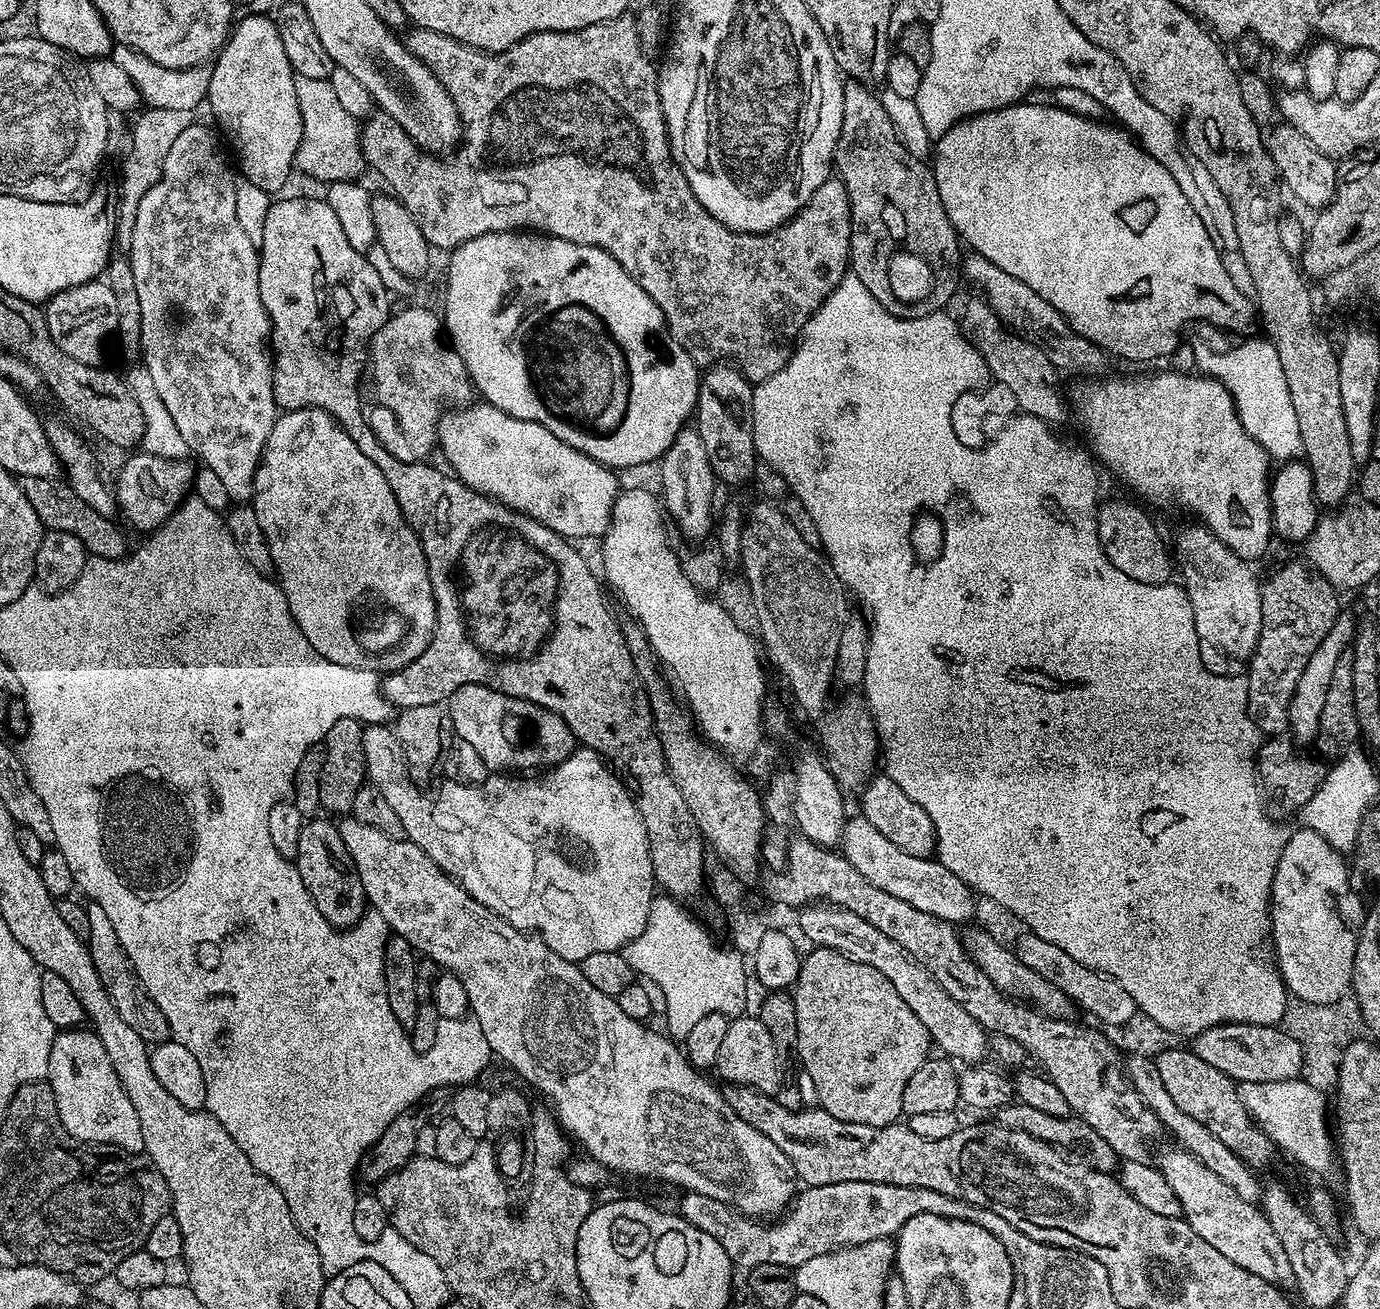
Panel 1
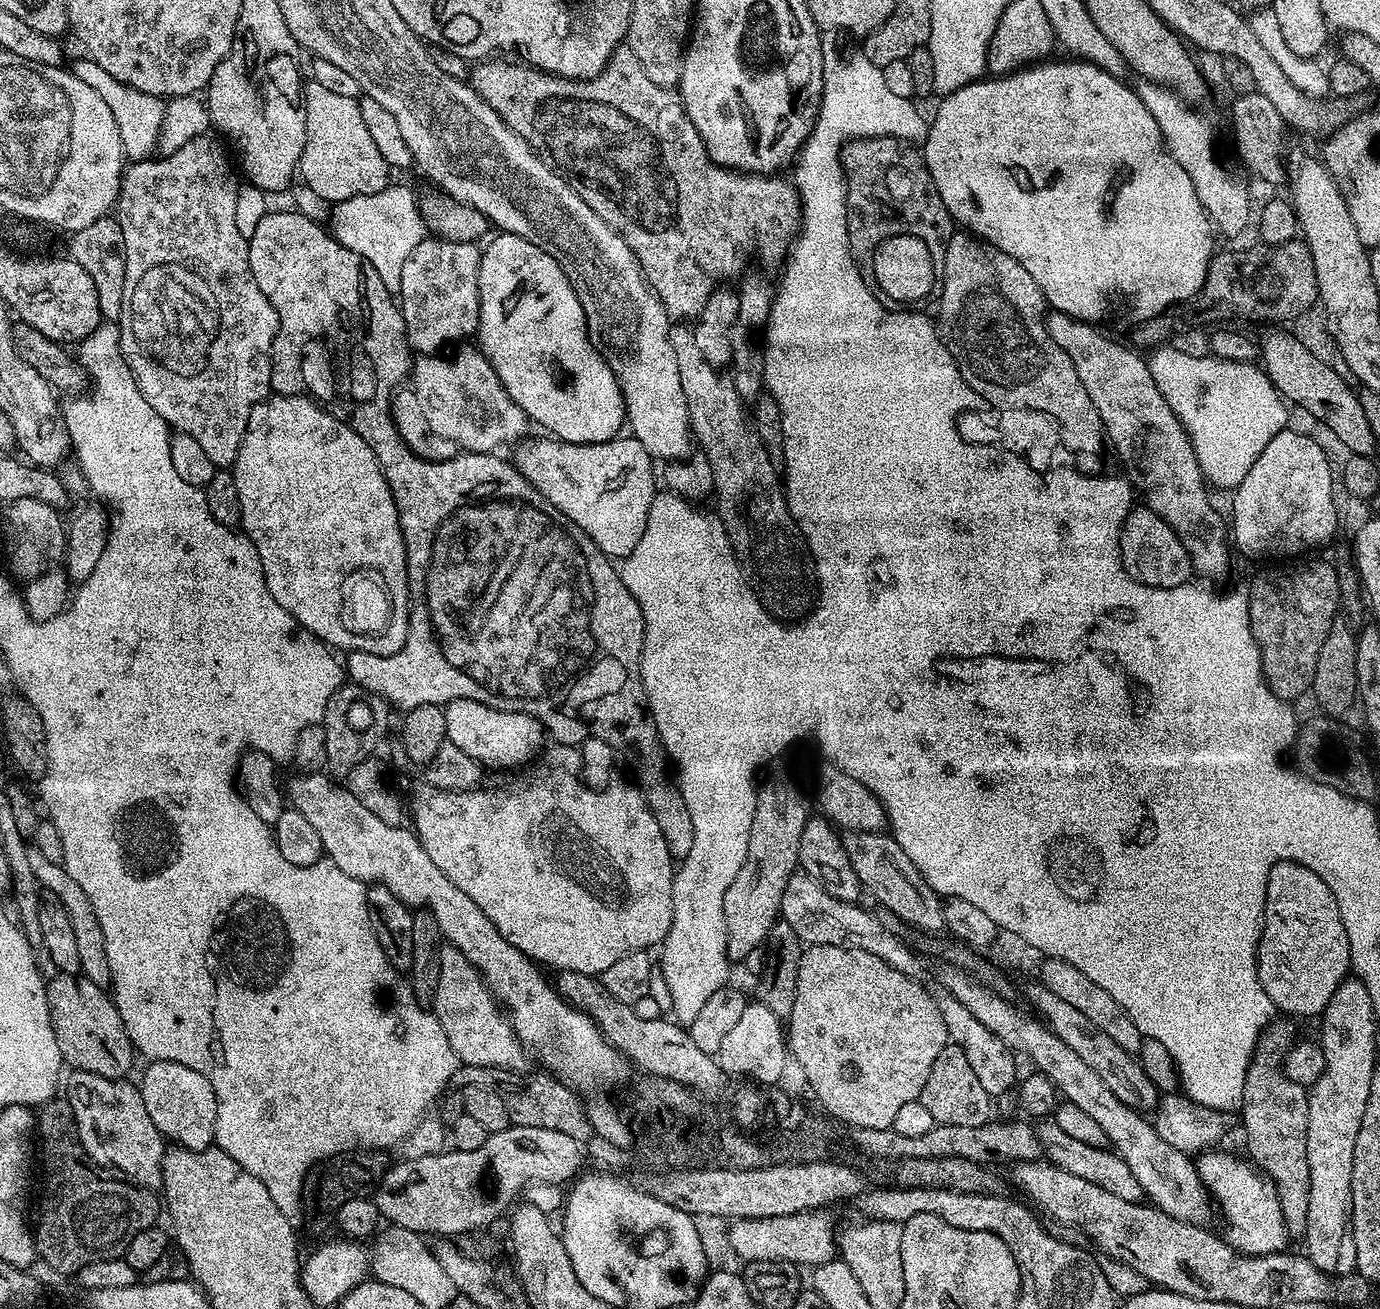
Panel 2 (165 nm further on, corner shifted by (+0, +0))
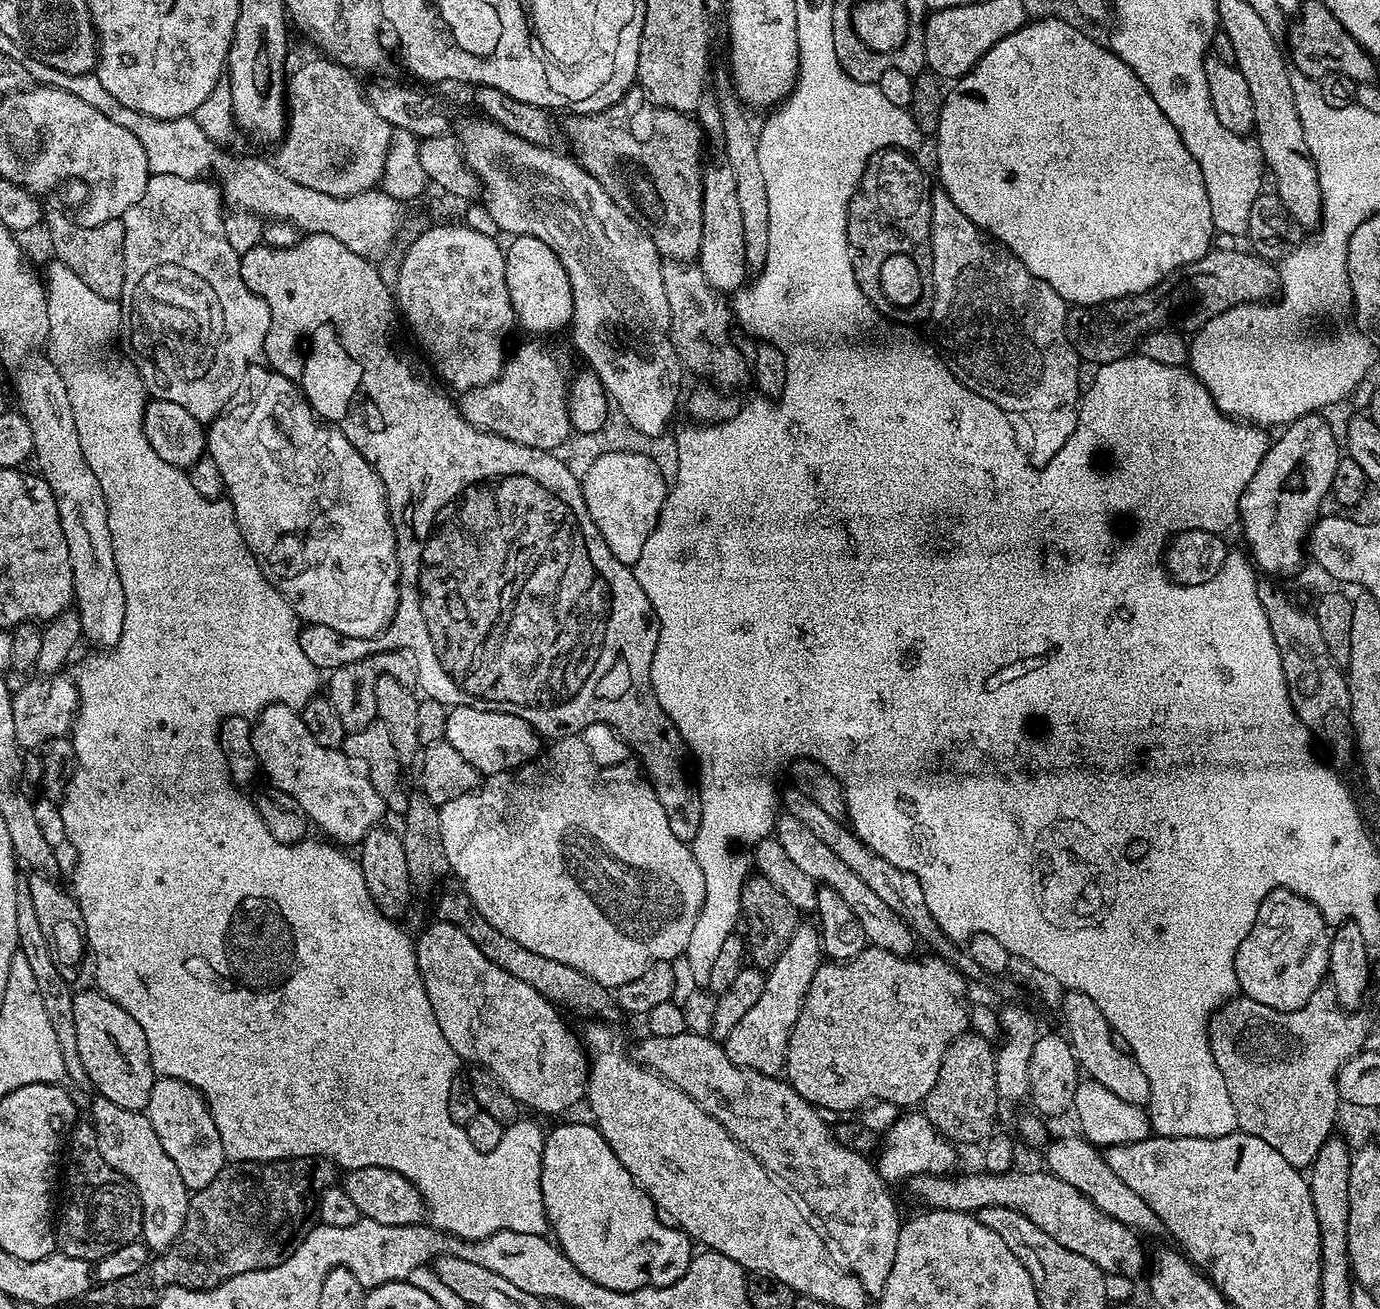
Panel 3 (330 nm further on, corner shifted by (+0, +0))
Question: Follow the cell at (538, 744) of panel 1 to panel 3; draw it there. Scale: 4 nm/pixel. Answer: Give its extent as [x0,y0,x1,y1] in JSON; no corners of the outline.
[444,706,542,777]

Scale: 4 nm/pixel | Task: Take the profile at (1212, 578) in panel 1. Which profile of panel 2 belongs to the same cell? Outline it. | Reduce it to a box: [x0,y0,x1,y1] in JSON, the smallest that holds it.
[1046,310,1230,580]

